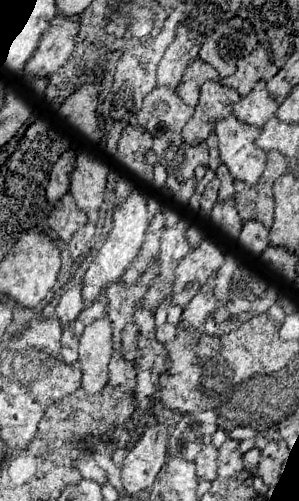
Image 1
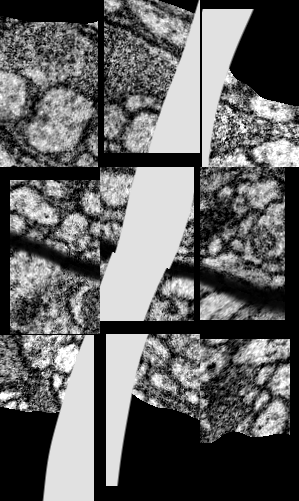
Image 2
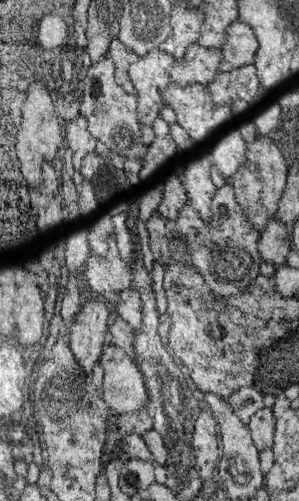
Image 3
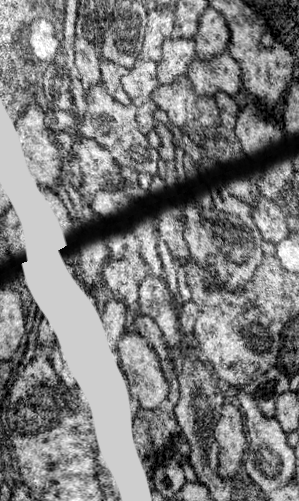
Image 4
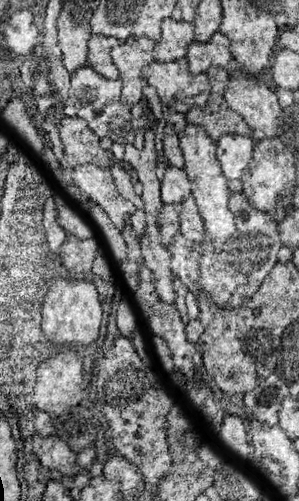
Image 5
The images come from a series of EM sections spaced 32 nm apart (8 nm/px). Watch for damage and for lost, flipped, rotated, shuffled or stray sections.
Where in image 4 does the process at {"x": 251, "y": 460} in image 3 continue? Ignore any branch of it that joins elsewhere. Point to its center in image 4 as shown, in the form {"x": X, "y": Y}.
{"x": 270, "y": 462}

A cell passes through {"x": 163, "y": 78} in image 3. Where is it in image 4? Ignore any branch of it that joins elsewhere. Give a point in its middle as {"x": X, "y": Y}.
{"x": 141, "y": 80}

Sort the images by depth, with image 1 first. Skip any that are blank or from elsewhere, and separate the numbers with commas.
1, 5, 4, 2, 3

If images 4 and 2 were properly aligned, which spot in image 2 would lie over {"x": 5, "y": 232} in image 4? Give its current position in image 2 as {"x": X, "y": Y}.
{"x": 233, "y": 153}

